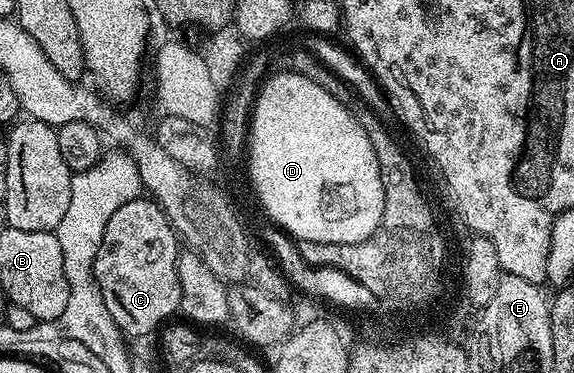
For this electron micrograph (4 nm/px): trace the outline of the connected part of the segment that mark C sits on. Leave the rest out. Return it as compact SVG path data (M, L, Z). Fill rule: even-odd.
M151 197L126 201L126 205L115 211L114 217L110 217L106 233L102 233L102 245L98 245L98 257L94 257L94 277L106 301L106 309L110 309L110 317L114 317L125 336L151 335L175 316L172 314L180 311L178 261L181 250L176 228L168 220L168 214Z

